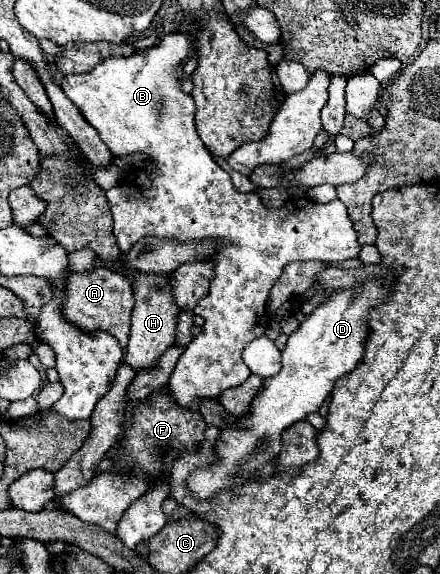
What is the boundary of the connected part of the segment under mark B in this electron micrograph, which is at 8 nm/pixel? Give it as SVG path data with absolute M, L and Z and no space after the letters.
M186 18L186 22L182 22L182 26L186 28L186 32L180 30L180 28L176 28L176 30L172 30L168 36L164 36L154 48L136 52L136 54L132 54L130 58L106 58L104 62L100 62L100 64L98 64L92 72L88 72L88 74L68 74L68 76L64 76L60 88L62 88L62 92L68 96L68 100L70 100L74 106L80 108L84 120L88 120L88 124L92 124L92 128L98 132L98 136L100 136L102 142L110 148L110 152L114 154L114 157L126 156L126 154L132 154L132 152L142 152L142 154L146 154L147 161L153 164L153 169L151 171L144 168L142 171L129 173L119 185L117 184L106 192L106 198L108 198L108 204L110 204L110 210L112 210L112 216L114 216L114 236L116 236L116 242L118 242L118 246L120 246L122 252L128 252L128 250L134 246L134 242L138 242L138 240L144 238L144 236L176 238L176 240L182 240L182 242L184 242L184 240L210 238L210 236L222 240L222 244L218 246L216 254L210 258L212 262L216 262L216 268L214 268L214 274L216 274L216 276L214 276L214 280L212 280L212 284L210 284L210 292L208 292L208 296L204 296L204 298L198 302L198 306L196 306L196 310L194 310L198 316L202 316L202 318L206 320L204 332L198 334L198 336L186 346L186 350L184 350L184 354L180 356L178 366L176 366L176 370L174 370L170 382L165 385L166 388L172 392L172 395L176 398L176 402L178 402L180 406L189 408L196 398L220 396L224 390L228 390L228 388L232 388L232 386L240 386L240 384L252 374L252 372L248 370L248 366L244 364L244 360L242 360L242 350L244 350L244 346L246 346L248 342L252 342L254 338L258 338L266 332L266 326L268 326L266 300L268 300L268 294L270 294L272 286L274 286L276 280L282 276L286 264L290 264L290 262L294 262L294 260L320 260L320 262L326 262L326 264L336 264L336 262L340 264L340 262L344 262L344 260L358 258L362 246L360 246L358 240L356 240L356 232L354 232L354 228L352 228L352 220L348 218L348 212L346 212L346 208L344 208L344 204L342 204L340 200L332 200L332 202L328 202L328 204L318 204L318 202L312 202L312 200L308 200L308 198L294 198L294 200L286 202L282 208L268 210L268 208L264 208L264 204L260 202L260 198L258 198L254 192L250 192L250 194L240 194L240 192L232 186L230 174L228 174L226 170L222 170L222 168L212 160L208 148L204 146L204 142L200 140L200 136L198 136L198 132L196 132L196 128L194 128L194 100L192 100L192 96L180 92L180 80L178 80L178 76L176 76L176 66L178 66L180 62L184 62L184 58L188 56L188 52L190 52L190 38L192 38L192 34L194 34L194 24L188 22L188 18Z

